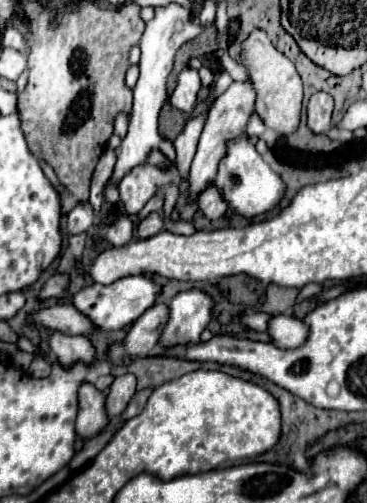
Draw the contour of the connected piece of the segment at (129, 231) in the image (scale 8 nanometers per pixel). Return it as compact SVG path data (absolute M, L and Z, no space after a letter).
M121 215L105 233L105 239L109 241L109 245L113 247L121 247L127 245L133 239L133 223L129 221L129 217Z

